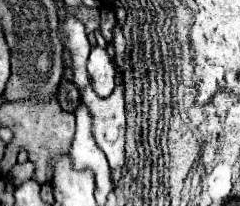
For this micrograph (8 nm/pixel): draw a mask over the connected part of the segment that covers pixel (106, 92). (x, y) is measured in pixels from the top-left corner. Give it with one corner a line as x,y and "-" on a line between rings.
94,47
90,51
90,59
88,59
88,75
90,75
90,83
92,89
96,91
98,97
110,97
116,83
114,83
114,63
108,55
106,49
102,47

